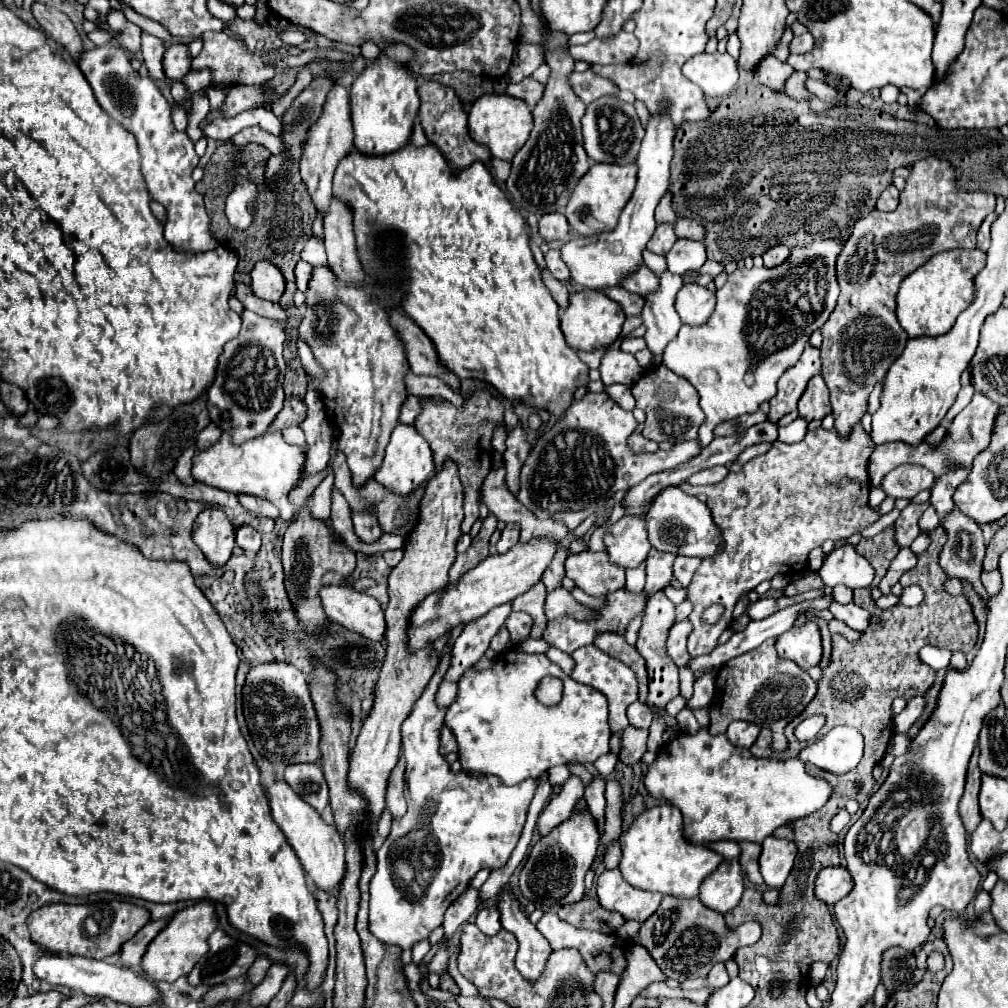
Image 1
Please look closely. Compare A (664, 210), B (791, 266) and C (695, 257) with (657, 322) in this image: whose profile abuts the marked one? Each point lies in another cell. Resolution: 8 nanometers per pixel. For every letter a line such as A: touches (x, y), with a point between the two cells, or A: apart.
A: apart
B: touches (670, 342)
C: touches (675, 273)

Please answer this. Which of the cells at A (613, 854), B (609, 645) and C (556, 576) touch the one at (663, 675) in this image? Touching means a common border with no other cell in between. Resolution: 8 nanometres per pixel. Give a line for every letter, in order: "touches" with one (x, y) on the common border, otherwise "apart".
A: apart
B: touches (646, 671)
C: apart

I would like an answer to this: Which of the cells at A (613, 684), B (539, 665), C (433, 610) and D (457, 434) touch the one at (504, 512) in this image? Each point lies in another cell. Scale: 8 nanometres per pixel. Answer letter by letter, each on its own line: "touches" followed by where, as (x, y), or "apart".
A: apart
B: apart
C: touches (540, 536)
D: touches (481, 484)

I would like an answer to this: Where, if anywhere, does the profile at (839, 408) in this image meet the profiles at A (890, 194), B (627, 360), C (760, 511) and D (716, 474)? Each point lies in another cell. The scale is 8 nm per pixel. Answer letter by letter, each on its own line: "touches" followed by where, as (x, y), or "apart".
A: touches (890, 210)
B: apart
C: touches (848, 436)
D: apart

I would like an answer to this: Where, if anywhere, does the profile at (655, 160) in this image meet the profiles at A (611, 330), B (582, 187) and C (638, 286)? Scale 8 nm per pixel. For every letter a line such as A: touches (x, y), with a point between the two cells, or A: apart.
A: touches (591, 289)
B: touches (622, 208)
C: touches (631, 275)

